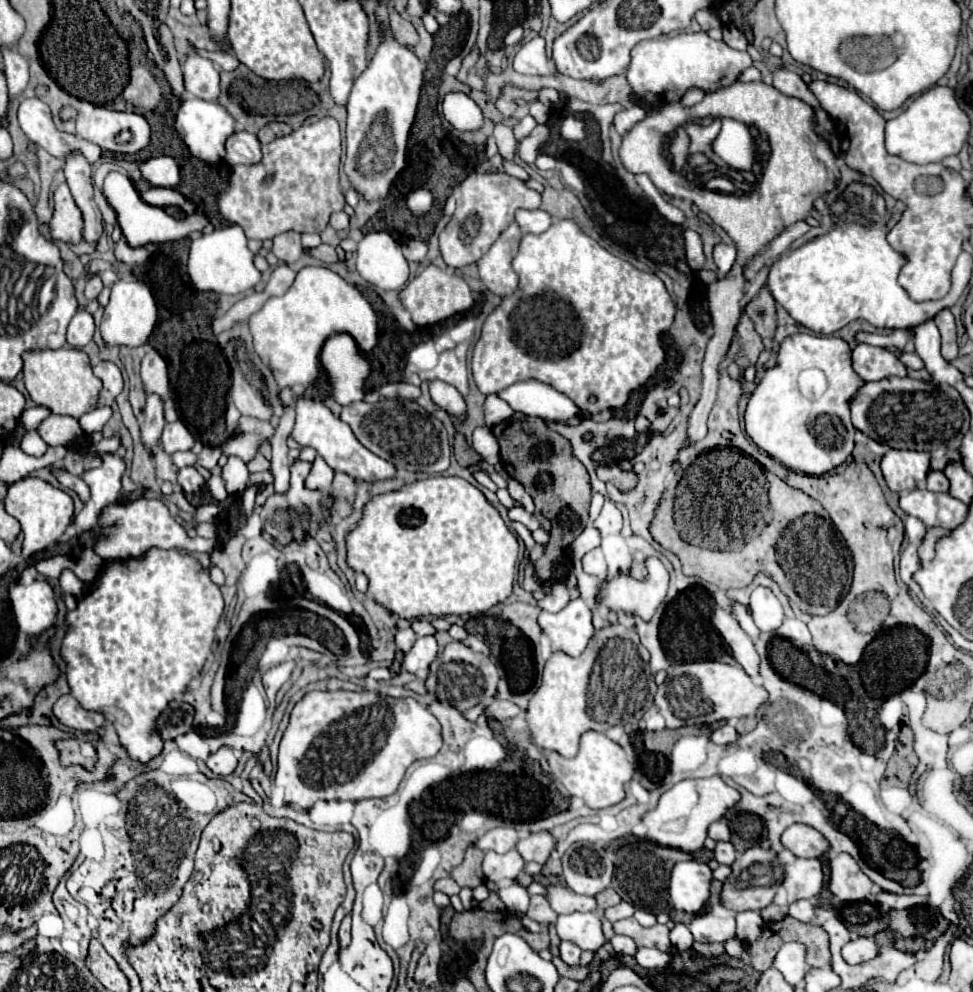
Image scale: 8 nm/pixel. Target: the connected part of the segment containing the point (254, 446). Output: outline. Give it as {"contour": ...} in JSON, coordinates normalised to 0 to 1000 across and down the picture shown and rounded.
{"contour":[[[245,438],[245,440],[238,440],[232,448],[228,448],[226,454],[230,460],[245,460],[251,466],[255,466],[265,456],[267,444],[269,444],[269,440],[265,440],[265,438]]]}

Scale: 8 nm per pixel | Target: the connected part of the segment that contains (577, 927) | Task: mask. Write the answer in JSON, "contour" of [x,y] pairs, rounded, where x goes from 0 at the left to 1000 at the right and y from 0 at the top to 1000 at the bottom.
{"contour":[[[590,919],[584,923],[573,923],[571,940],[576,948],[584,948],[592,952],[596,958],[604,960],[615,960],[625,950],[619,942],[617,925],[610,919],[606,921]]]}

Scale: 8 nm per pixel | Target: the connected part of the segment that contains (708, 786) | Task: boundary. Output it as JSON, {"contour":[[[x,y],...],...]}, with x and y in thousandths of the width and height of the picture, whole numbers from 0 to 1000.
{"contour":[[[740,782],[721,784],[721,786],[701,786],[678,802],[674,817],[666,819],[660,825],[660,829],[666,835],[668,847],[711,861],[724,853],[724,847],[728,843],[728,833],[732,829],[738,829],[748,815],[758,810],[758,806],[761,798],[748,792]]]}

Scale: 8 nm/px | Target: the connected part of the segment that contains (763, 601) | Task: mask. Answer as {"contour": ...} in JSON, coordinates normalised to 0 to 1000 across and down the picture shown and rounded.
{"contour":[[[779,591],[771,601],[771,619],[783,637],[793,637],[804,631],[804,611],[793,595]]]}

